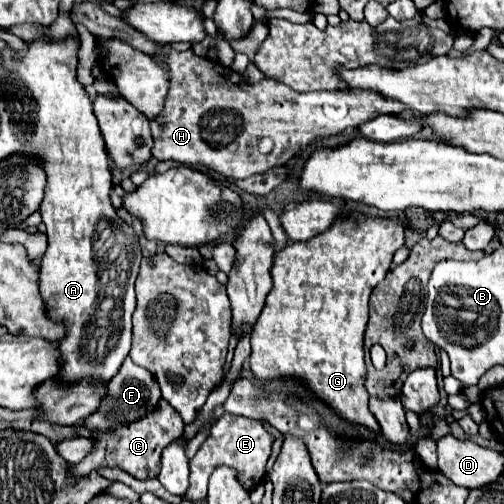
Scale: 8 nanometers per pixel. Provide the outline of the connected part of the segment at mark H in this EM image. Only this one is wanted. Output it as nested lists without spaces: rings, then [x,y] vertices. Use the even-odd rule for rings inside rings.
[[[171,50],[167,56],[167,66],[171,70],[171,88],[165,98],[165,108],[159,118],[151,120],[153,132],[153,158],[155,160],[179,160],[187,166],[201,166],[223,176],[231,178],[247,178],[253,174],[267,172],[273,166],[287,164],[293,156],[299,156],[313,140],[341,134],[349,128],[357,130],[363,122],[369,122],[381,114],[401,114],[409,112],[403,102],[393,98],[383,98],[375,90],[347,88],[341,92],[295,92],[285,84],[273,82],[265,78],[259,84],[247,84],[241,74],[209,60],[199,58],[191,50],[175,52]],[[261,140],[271,142],[271,150],[267,154],[259,152]]]

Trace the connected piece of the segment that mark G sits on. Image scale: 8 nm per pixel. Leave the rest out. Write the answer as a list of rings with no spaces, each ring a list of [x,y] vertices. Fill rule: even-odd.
[[[347,210],[347,220],[339,218],[331,230],[317,234],[311,240],[287,244],[275,254],[273,290],[267,294],[265,306],[251,330],[251,370],[259,380],[273,380],[281,376],[303,378],[307,388],[327,402],[341,418],[351,424],[361,424],[379,430],[373,418],[365,390],[365,360],[363,360],[363,332],[369,320],[369,294],[385,278],[395,250],[405,244],[407,222],[387,218],[367,218],[359,212]]]

